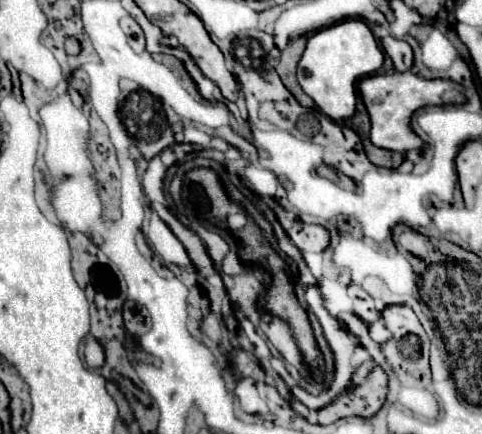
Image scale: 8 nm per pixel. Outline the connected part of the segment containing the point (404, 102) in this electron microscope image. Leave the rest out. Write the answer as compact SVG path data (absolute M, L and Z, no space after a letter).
M411 71L391 72L387 75L371 75L359 81L359 93L371 119L371 143L377 147L379 135L385 135L385 149L406 155L412 149L421 149L423 141L411 131L411 115L419 107L427 105L453 105L465 103L463 87L445 79L423 79Z

